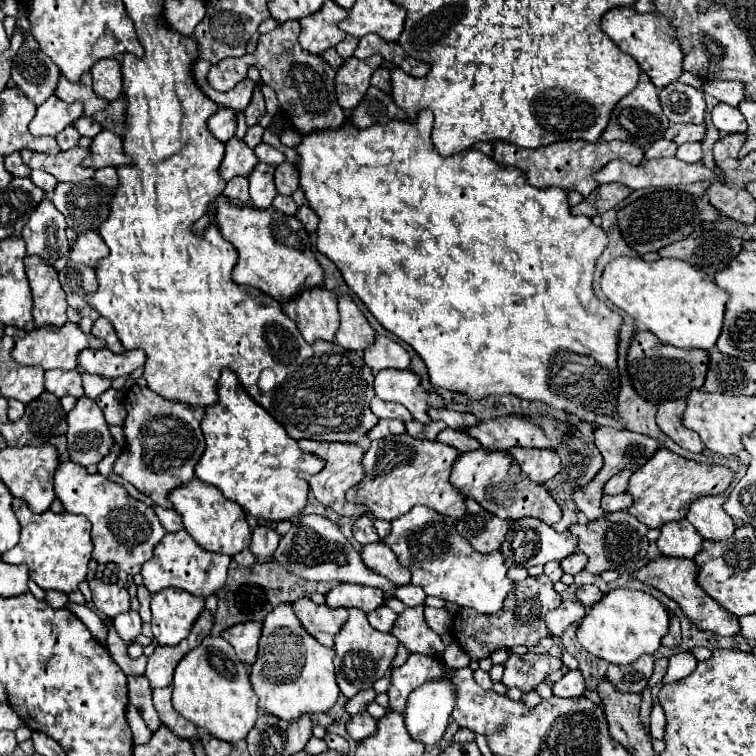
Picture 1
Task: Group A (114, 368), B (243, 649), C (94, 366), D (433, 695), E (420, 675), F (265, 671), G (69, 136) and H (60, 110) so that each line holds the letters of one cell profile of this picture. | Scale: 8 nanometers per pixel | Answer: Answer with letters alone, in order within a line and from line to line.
A C
B
D
E
F
G
H

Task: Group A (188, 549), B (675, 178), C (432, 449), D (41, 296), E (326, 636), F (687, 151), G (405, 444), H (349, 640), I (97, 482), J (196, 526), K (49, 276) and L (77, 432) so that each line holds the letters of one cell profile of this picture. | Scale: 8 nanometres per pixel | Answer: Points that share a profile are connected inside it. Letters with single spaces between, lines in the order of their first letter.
A
B
C G
D K
E
F
H
I
J
L

